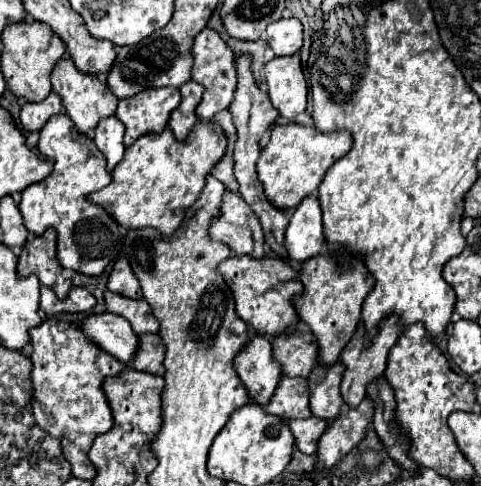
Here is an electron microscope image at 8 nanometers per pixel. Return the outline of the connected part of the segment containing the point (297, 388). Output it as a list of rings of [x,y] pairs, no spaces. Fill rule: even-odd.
[[[282,377],[264,409],[284,419],[306,419],[310,417],[308,395],[310,391],[304,377]]]

